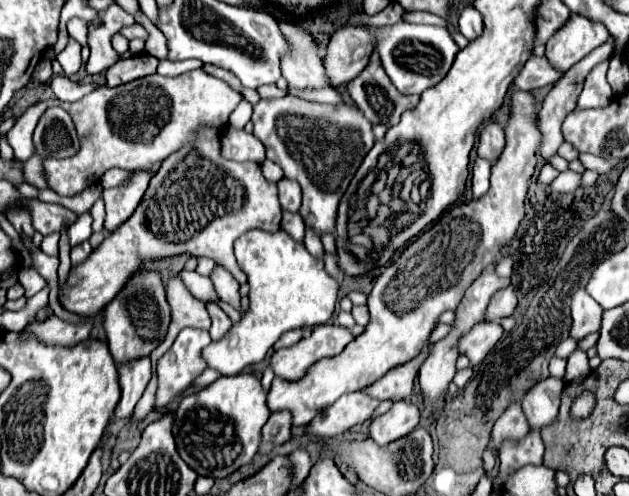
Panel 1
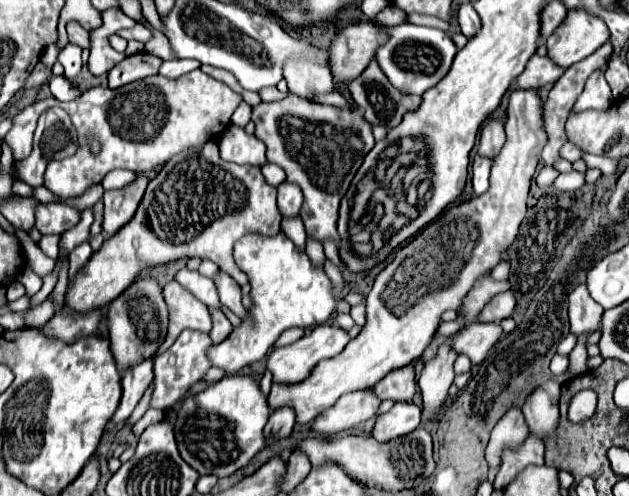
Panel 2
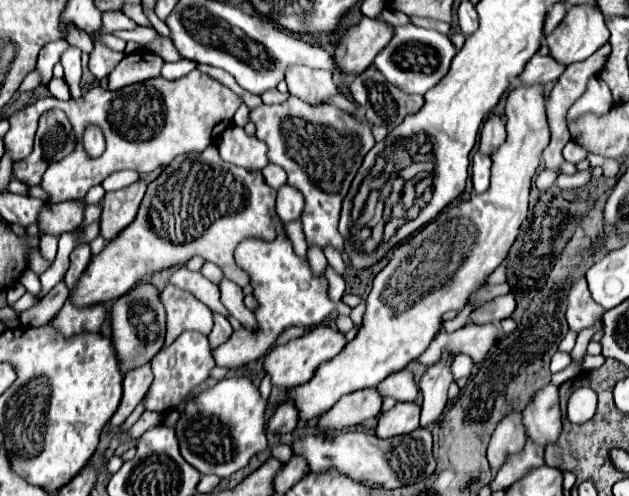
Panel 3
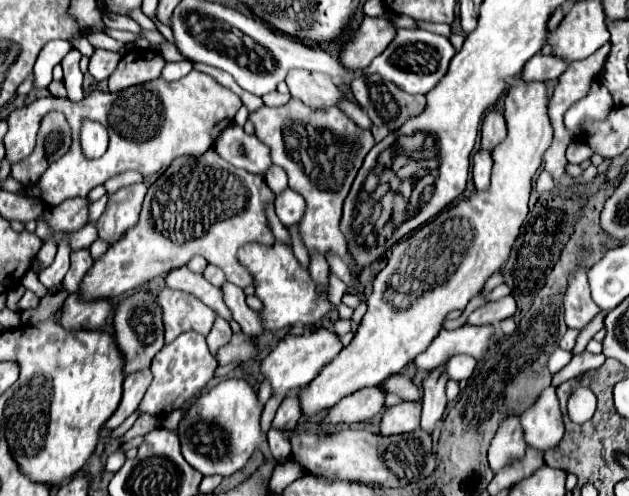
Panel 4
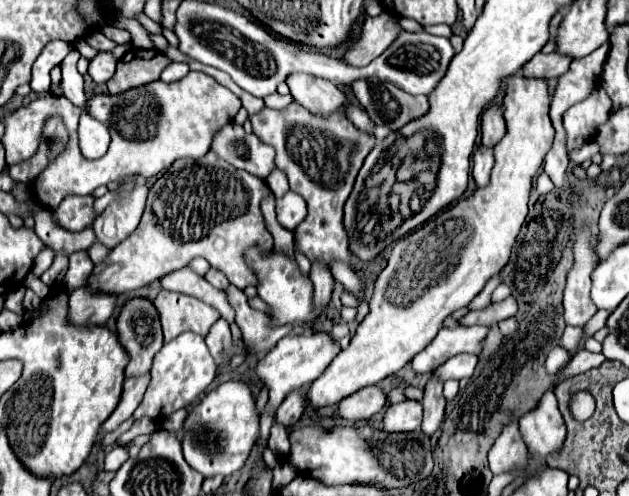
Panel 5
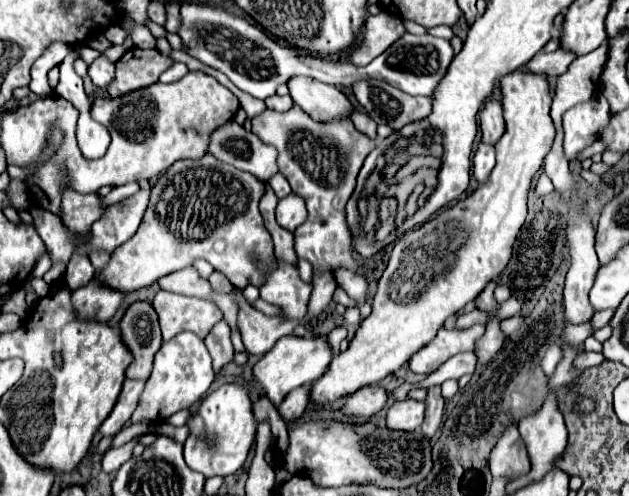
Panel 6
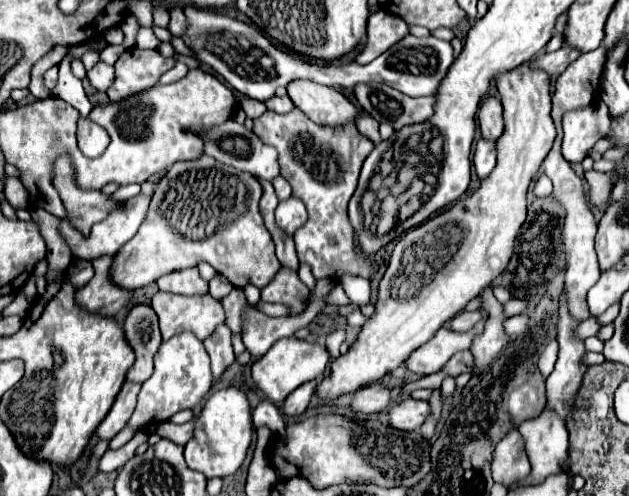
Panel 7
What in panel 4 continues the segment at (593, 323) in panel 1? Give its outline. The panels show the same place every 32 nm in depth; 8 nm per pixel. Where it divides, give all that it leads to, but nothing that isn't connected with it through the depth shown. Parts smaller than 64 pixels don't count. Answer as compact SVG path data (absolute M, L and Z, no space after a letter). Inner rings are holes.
M588 268L576 270L576 274L570 278L566 296L564 296L564 306L566 306L566 324L568 328L582 330L596 314L602 312L600 306L594 304L590 298L590 288L588 288L588 278L586 278Z

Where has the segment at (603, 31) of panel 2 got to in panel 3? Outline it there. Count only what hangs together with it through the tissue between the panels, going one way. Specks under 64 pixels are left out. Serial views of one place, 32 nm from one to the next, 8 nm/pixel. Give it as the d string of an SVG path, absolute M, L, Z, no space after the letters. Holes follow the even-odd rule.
M596 6L570 8L562 24L546 36L550 56L568 66L580 62L604 46L610 38L604 16Z

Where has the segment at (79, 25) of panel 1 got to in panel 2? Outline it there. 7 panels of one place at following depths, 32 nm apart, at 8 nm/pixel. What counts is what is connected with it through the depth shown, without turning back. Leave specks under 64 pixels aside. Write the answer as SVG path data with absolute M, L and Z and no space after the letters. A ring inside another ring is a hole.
M76 20L68 22L68 38L70 38L70 42L74 42L74 44L78 44L78 46L82 46L82 48L90 48L88 30L82 28L82 24L76 22Z

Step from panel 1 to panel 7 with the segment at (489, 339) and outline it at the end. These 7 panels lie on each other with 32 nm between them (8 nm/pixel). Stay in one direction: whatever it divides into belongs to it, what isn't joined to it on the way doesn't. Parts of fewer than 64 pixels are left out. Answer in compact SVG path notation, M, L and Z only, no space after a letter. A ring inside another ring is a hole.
M480 309L480 311L482 320L468 332L454 332L448 328L440 328L430 342L426 342L416 352L412 352L412 356L408 356L406 368L412 370L414 374L428 376L428 374L438 372L456 352L470 350L472 340L484 330L488 318L488 313L485 310Z

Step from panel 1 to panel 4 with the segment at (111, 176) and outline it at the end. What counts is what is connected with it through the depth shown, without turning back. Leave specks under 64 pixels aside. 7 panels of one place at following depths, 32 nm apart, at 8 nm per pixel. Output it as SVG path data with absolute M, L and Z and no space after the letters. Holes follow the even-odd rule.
M136 171L124 172L114 176L104 183L104 187L108 193L114 193L126 187L126 184L133 184L135 182L143 182L143 177Z

